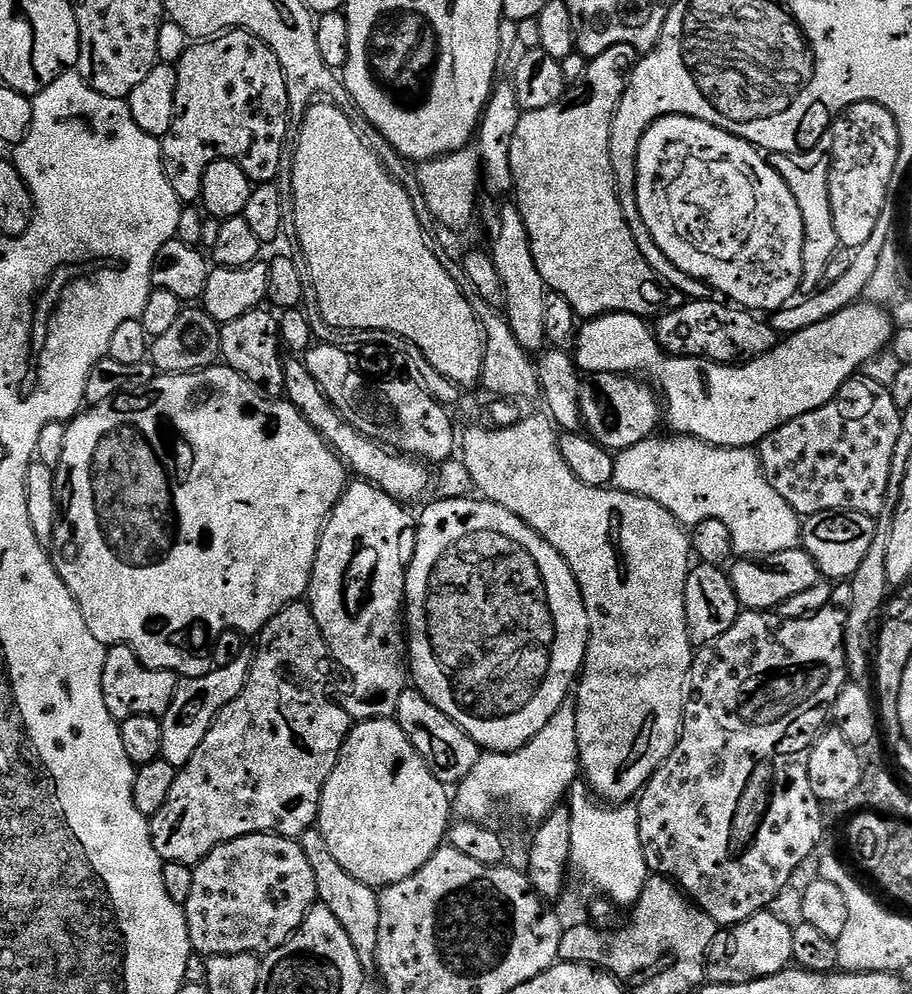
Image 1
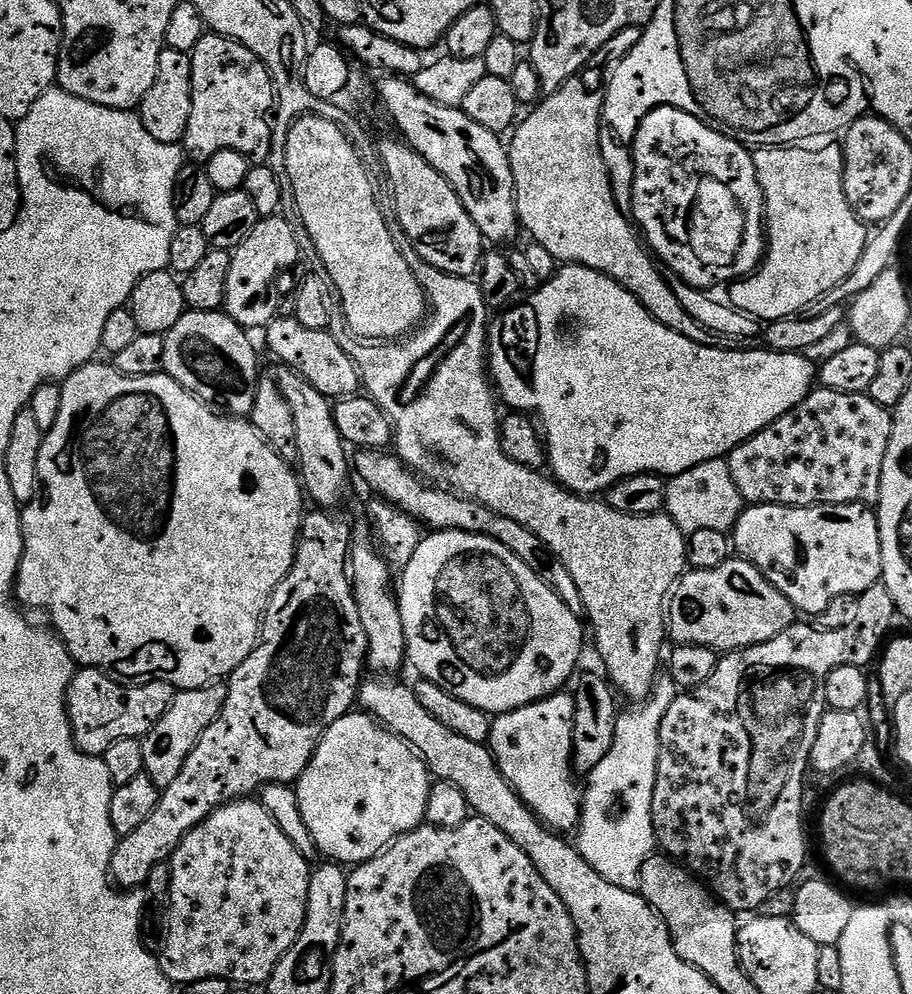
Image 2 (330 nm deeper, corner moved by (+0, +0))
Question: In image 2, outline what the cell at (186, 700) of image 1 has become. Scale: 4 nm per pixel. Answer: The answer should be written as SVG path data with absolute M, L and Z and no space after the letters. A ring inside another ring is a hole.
M224 682L207 684L204 688L185 688L177 691L174 702L170 702L170 710L162 714L162 718L143 737L144 770L161 790L170 786L178 774L182 774L182 766L186 766L186 758L194 750L198 738L218 718L222 706L226 702L228 685Z

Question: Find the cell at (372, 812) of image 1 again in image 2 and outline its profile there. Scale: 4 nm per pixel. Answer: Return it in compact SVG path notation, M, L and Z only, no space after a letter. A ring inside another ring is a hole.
M353 710L324 731L311 762L294 787L302 819L314 837L317 853L329 861L355 866L374 858L397 838L425 823L426 798L433 783L428 765L405 740L363 711Z

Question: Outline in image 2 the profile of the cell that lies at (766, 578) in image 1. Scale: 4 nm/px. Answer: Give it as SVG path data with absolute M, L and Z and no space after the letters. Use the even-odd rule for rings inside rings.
M743 558L727 560L718 570L688 570L680 577L670 593L666 604L666 636L673 645L702 646L712 648L717 654L736 652L739 648L758 646L762 642L770 642L770 638L778 638L782 630L797 623L796 608L758 569Z

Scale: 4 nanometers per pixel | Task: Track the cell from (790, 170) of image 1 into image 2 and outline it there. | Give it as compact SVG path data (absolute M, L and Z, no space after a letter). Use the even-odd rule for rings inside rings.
M820 138L814 146L773 144L760 146L752 152L756 177L764 195L766 217L766 247L759 268L727 289L727 303L745 317L763 322L781 320L807 313L811 306L819 305L834 286L838 286L858 266L862 250L868 245L870 232L847 201L843 190L844 145L832 138Z

